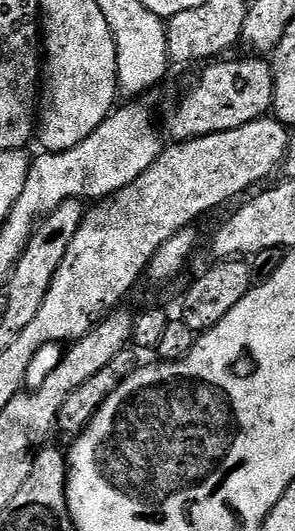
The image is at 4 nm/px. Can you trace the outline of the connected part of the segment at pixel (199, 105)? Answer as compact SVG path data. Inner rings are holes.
M245 56L242 60L220 60L210 65L194 88L166 114L170 140L182 143L224 130L239 129L248 122L263 119L273 107L271 65L262 58Z

